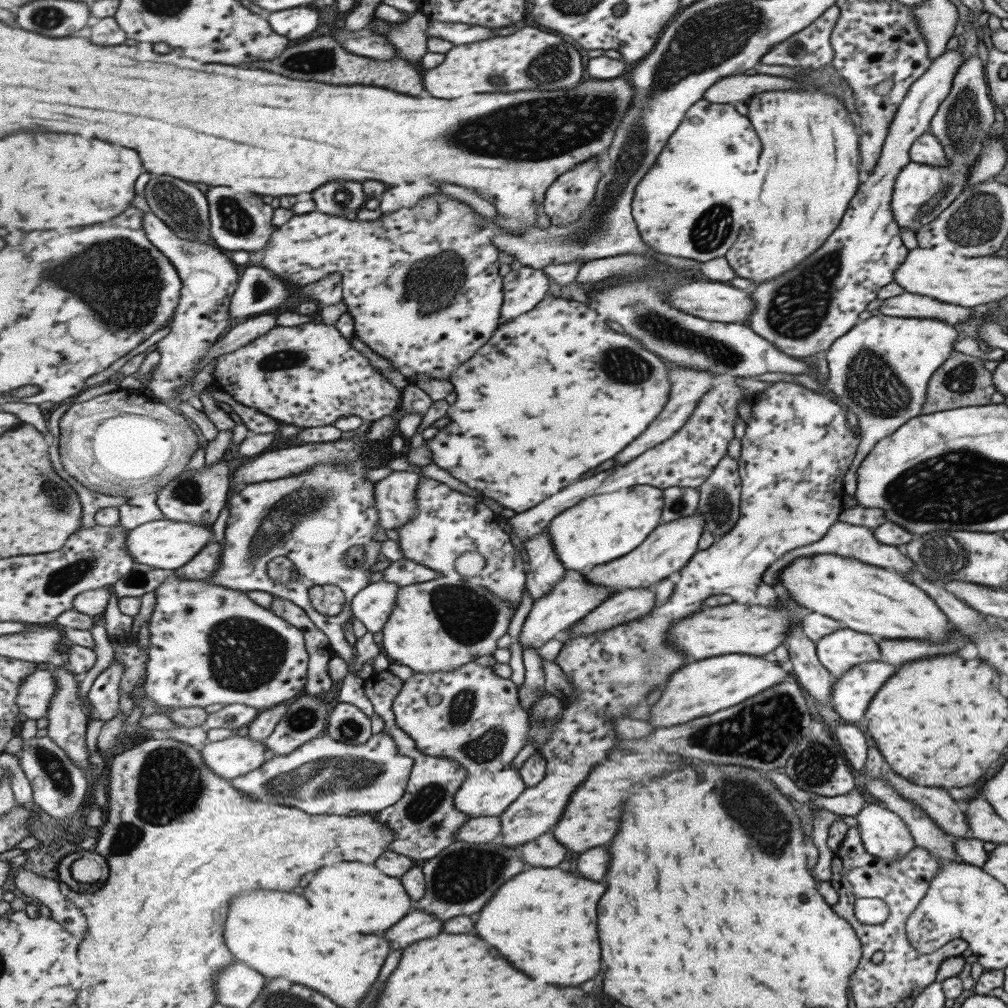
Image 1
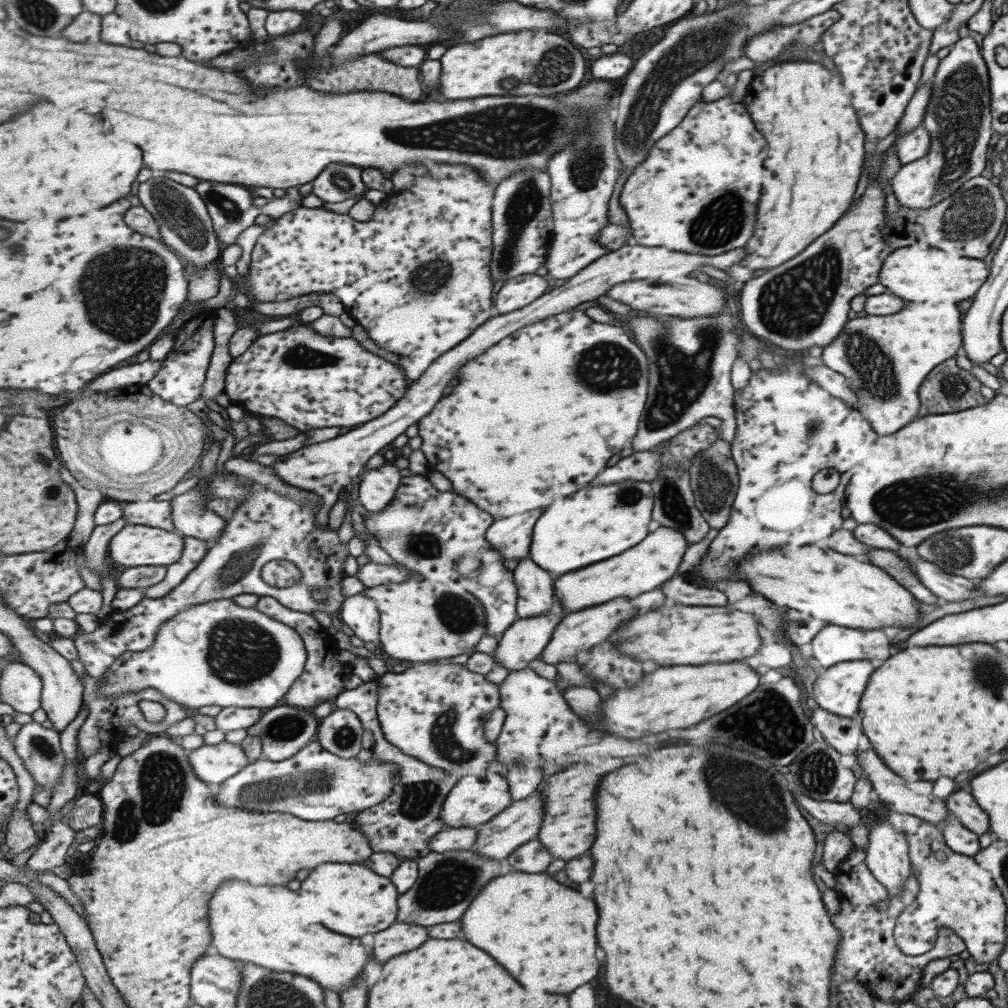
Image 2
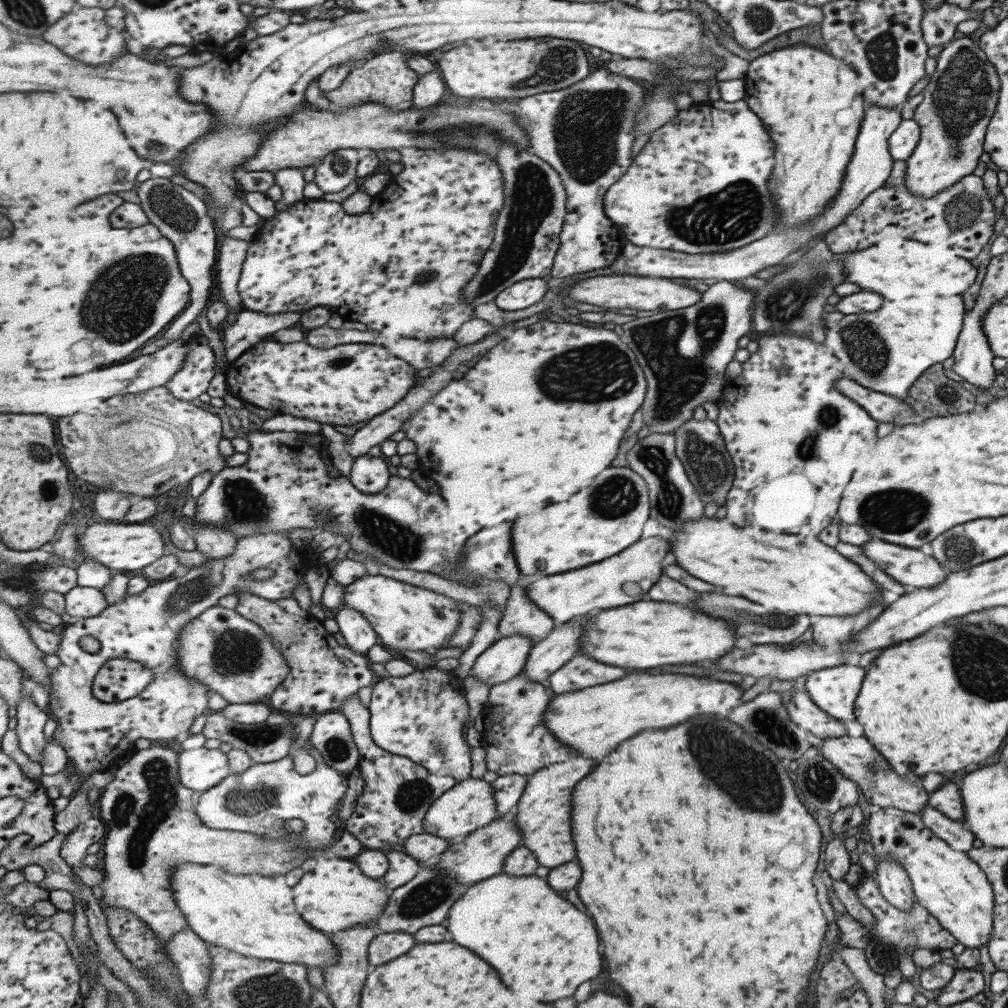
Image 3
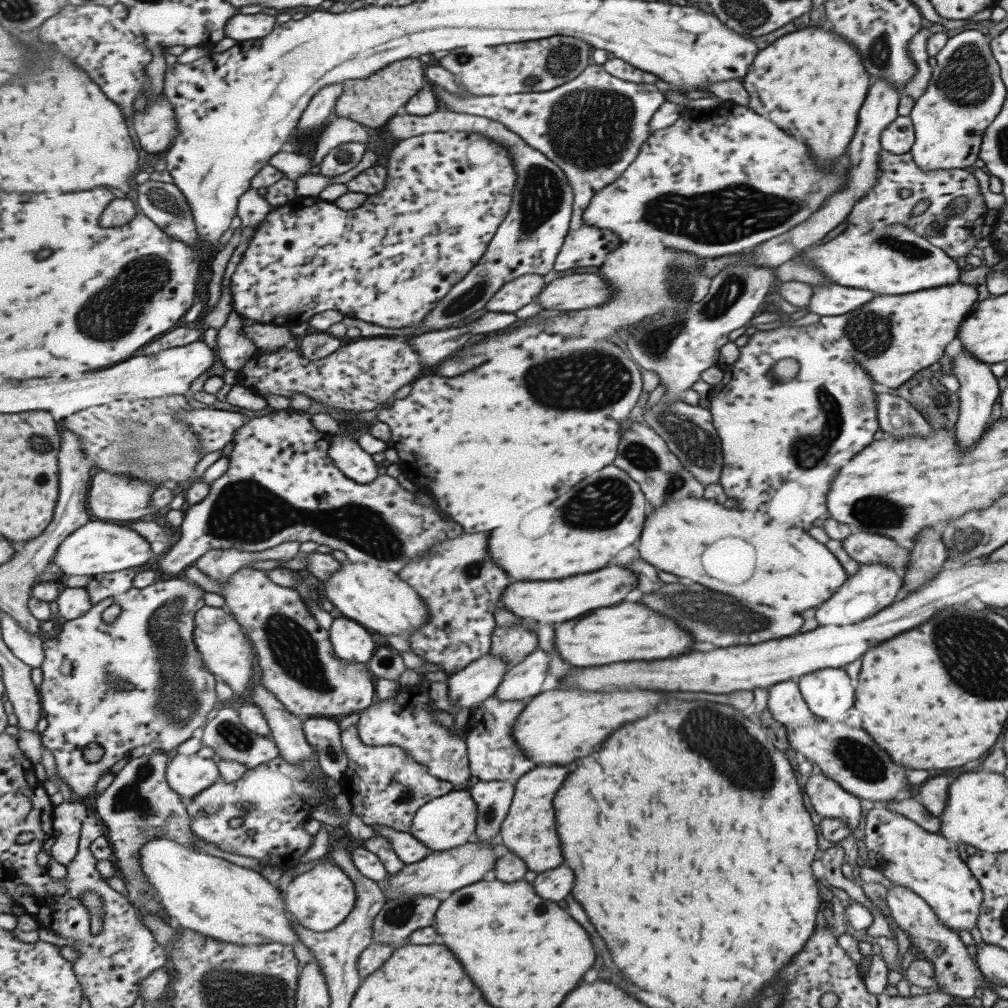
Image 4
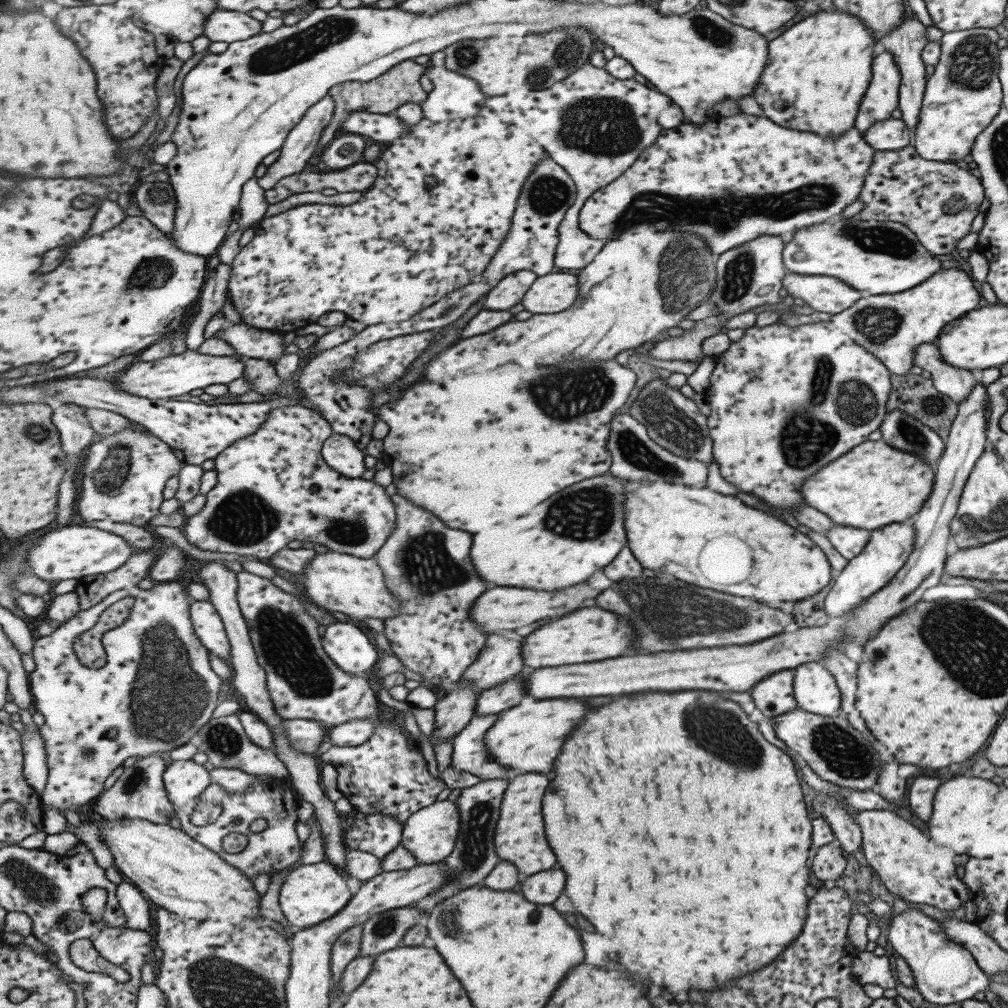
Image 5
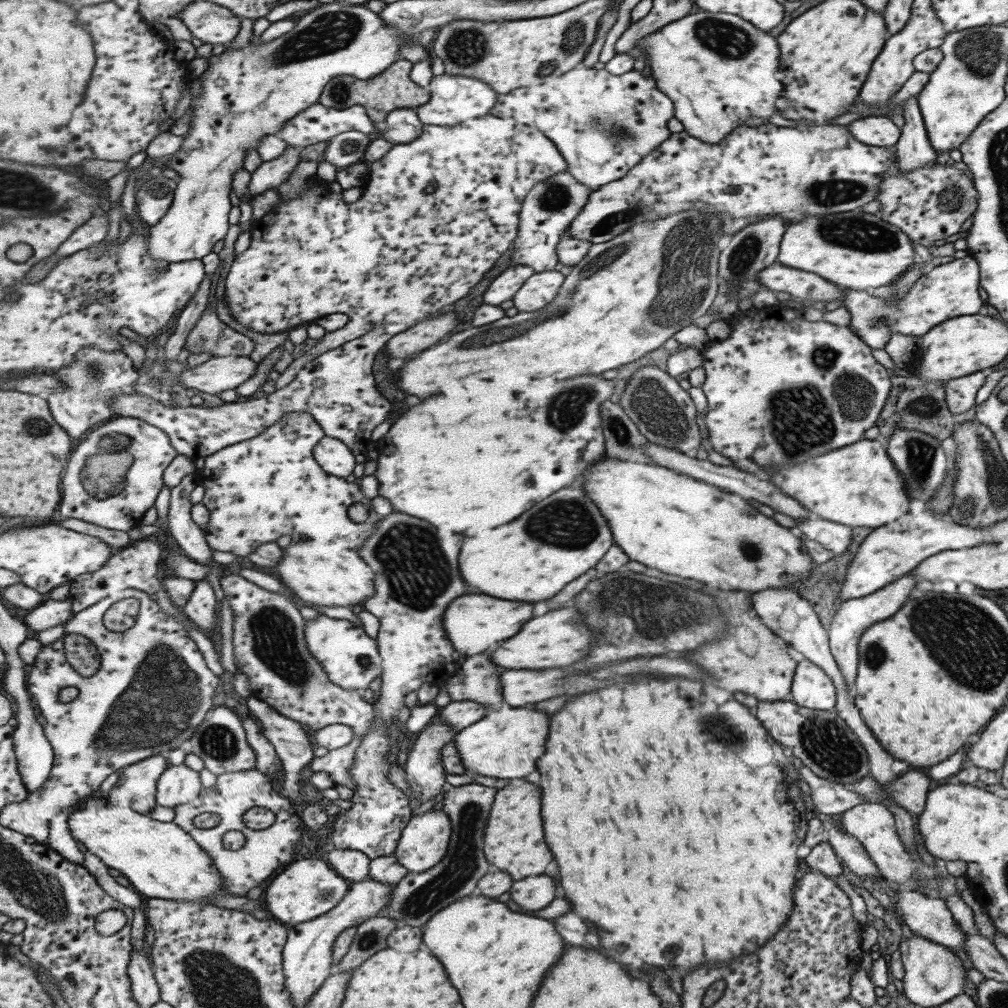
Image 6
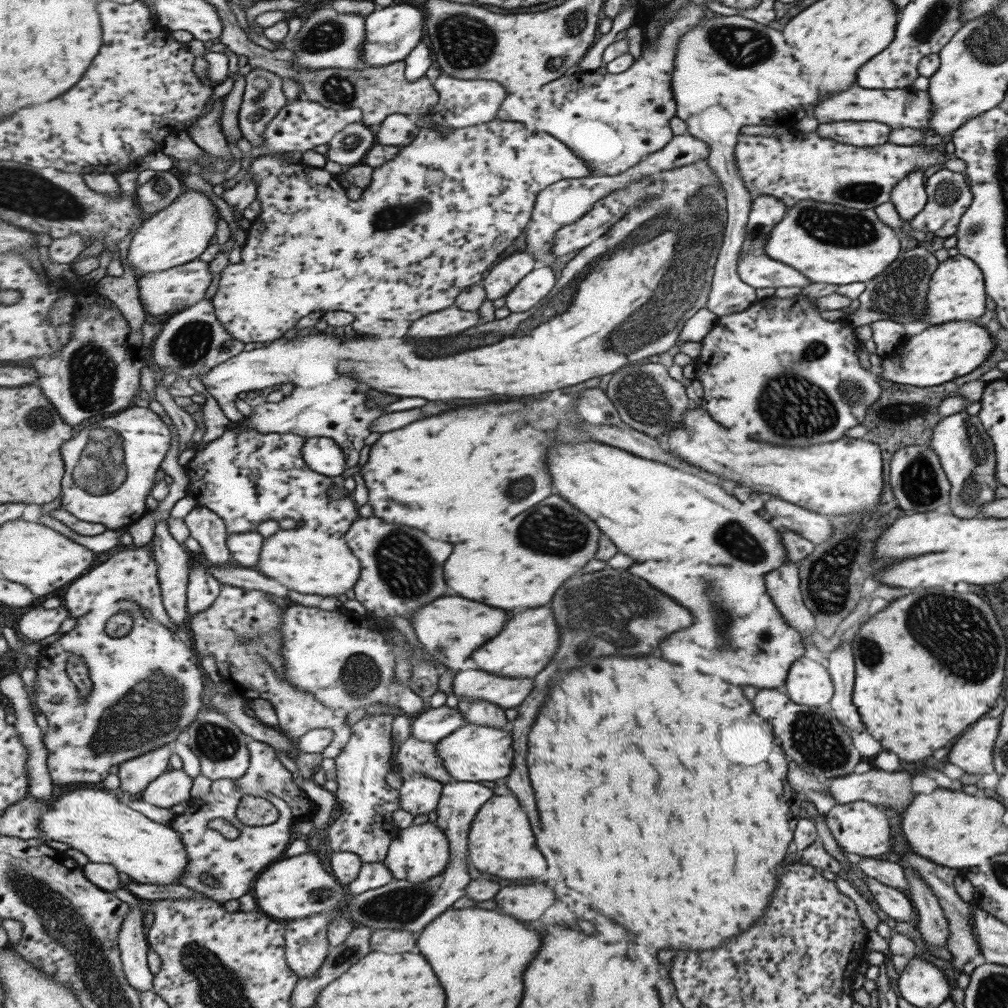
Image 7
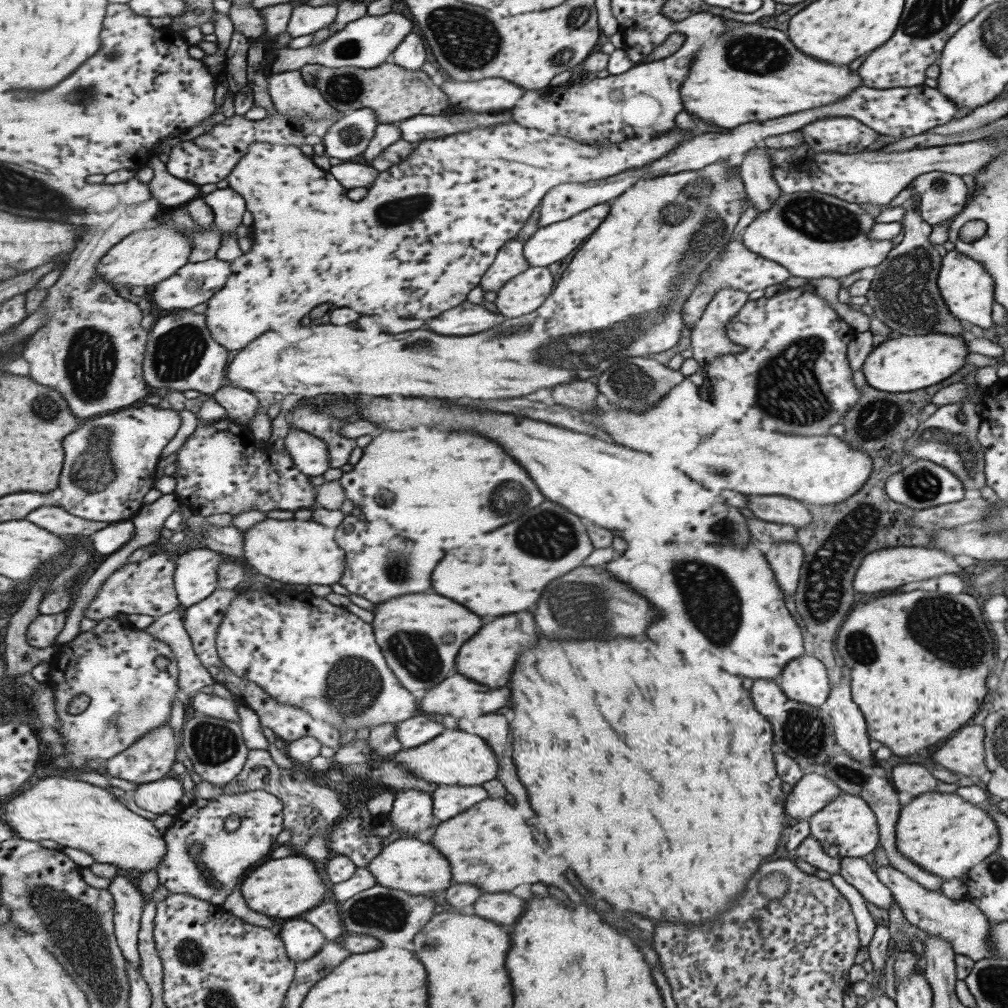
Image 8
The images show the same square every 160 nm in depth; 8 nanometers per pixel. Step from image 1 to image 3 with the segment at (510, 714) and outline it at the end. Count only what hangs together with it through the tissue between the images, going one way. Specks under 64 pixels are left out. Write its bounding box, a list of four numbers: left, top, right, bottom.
[369,667,478,781]

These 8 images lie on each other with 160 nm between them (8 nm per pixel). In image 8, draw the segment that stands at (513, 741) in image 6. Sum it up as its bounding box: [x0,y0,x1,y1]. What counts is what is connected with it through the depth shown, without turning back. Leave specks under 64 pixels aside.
[394,728,501,786]

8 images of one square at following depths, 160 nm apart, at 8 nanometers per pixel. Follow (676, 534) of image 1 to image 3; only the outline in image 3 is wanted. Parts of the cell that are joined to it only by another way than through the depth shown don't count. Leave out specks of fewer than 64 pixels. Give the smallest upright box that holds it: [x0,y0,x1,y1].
[529,536,670,627]

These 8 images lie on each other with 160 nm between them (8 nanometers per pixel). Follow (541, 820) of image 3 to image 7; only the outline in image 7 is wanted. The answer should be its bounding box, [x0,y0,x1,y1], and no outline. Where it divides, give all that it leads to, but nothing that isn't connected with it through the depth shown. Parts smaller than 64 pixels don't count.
[468,794,547,880]

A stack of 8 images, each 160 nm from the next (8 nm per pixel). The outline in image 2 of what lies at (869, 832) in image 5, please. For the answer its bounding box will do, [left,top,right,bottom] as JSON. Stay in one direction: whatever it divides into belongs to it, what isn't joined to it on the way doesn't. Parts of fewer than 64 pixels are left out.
[884,816,1006,964]

